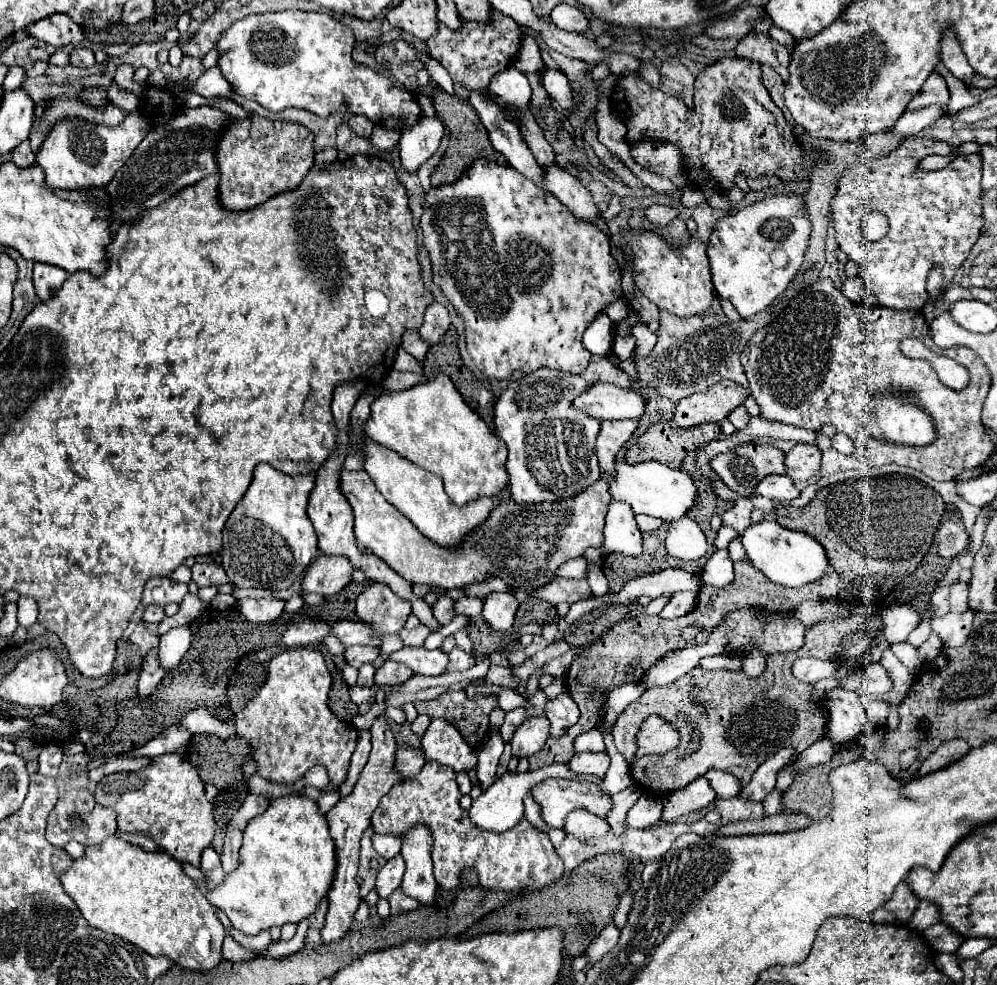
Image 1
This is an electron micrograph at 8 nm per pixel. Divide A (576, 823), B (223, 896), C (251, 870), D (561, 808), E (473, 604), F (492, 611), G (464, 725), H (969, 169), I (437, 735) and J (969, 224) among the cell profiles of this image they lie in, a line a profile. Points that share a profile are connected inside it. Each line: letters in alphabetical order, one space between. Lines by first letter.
A
B C
D
E
F
G
H J
I

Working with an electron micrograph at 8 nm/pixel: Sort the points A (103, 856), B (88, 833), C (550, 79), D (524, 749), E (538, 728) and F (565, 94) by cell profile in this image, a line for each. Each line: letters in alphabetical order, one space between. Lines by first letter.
A
B
C F
D E

